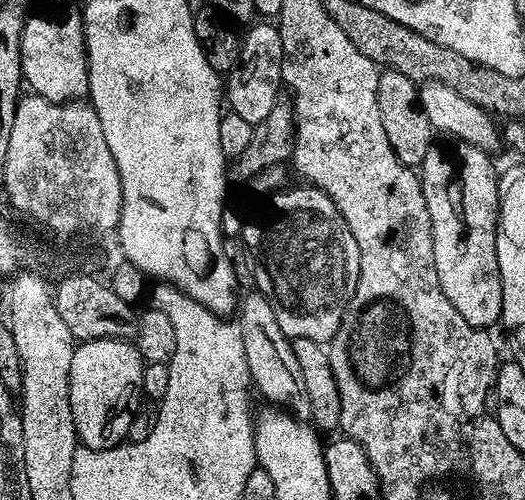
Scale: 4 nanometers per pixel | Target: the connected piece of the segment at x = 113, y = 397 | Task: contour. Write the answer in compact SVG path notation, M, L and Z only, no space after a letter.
M127 338L114 339L94 339L81 342L75 348L70 357L70 413L74 417L74 425L76 426L76 437L81 444L84 443L92 451L108 451L111 447L116 447L121 442L122 444L128 438L128 430L134 421L136 415L141 414L142 407L140 407L140 399L145 398L143 391L143 371L146 361L141 357L140 351L136 348L135 342L129 341Z

